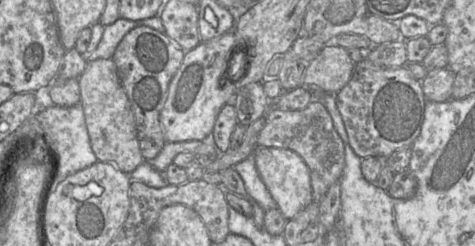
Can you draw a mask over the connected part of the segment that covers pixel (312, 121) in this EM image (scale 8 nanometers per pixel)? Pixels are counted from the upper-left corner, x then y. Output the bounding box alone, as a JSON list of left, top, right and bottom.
[256,98,345,203]

